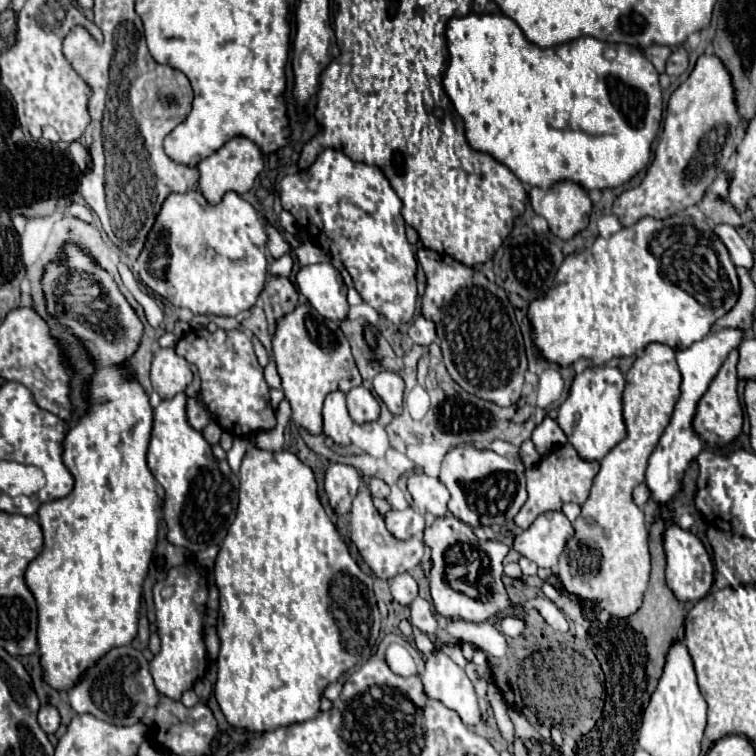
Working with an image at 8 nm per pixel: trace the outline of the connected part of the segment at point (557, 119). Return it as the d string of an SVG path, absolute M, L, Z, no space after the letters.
M467 14L463 18L453 18L447 26L447 46L449 46L449 68L443 78L443 88L447 96L451 98L457 114L463 118L467 142L473 150L491 154L495 160L503 162L523 184L537 186L537 188L551 188L557 182L571 180L579 184L585 192L591 190L605 190L605 188L617 188L625 182L629 182L637 172L641 172L649 158L651 158L651 142L657 136L661 114L663 114L663 98L661 98L661 86L659 86L659 72L655 66L643 56L643 52L635 46L627 44L609 44L591 36L577 38L573 42L565 42L551 48L539 48L533 42L529 42L521 28L503 14Z

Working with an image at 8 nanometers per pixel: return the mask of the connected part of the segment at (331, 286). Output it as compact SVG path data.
M331 262L301 266L295 276L295 284L323 318L335 322L345 320L349 312L347 286Z

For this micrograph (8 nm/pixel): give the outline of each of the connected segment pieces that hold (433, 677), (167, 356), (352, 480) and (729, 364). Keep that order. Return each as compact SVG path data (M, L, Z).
M435 652L427 656L425 672L421 674L423 692L429 698L443 702L449 710L455 710L463 724L475 726L481 720L477 694L473 690L471 680L465 670L457 666L443 652Z
M159 348L151 364L151 384L161 400L173 398L191 384L193 372L189 362L175 354L173 348Z
M331 464L325 474L325 494L337 516L347 516L351 512L351 502L357 496L361 476L353 466Z
M733 350L729 354L729 358L723 362L723 366L719 368L717 376L711 380L707 392L697 402L697 410L693 416L693 430L711 448L723 448L723 446L731 444L741 434L743 410L741 410L741 404L737 398L737 372L735 372L737 358L739 358L737 350Z

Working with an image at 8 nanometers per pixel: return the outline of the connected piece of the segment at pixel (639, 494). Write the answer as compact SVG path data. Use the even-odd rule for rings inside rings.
M639 484L635 490L633 490L633 502L637 504L637 506L645 506L645 502L651 498L651 492L649 492L649 488L645 486L645 484Z

